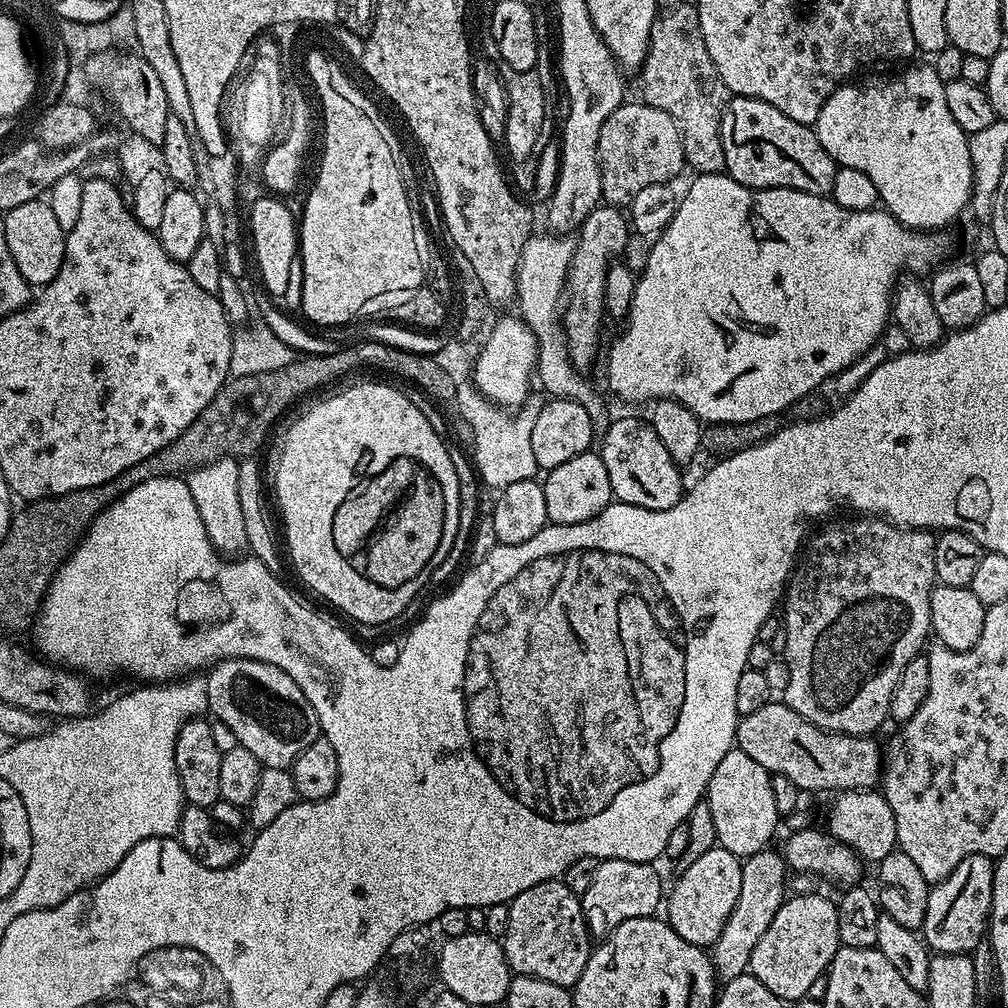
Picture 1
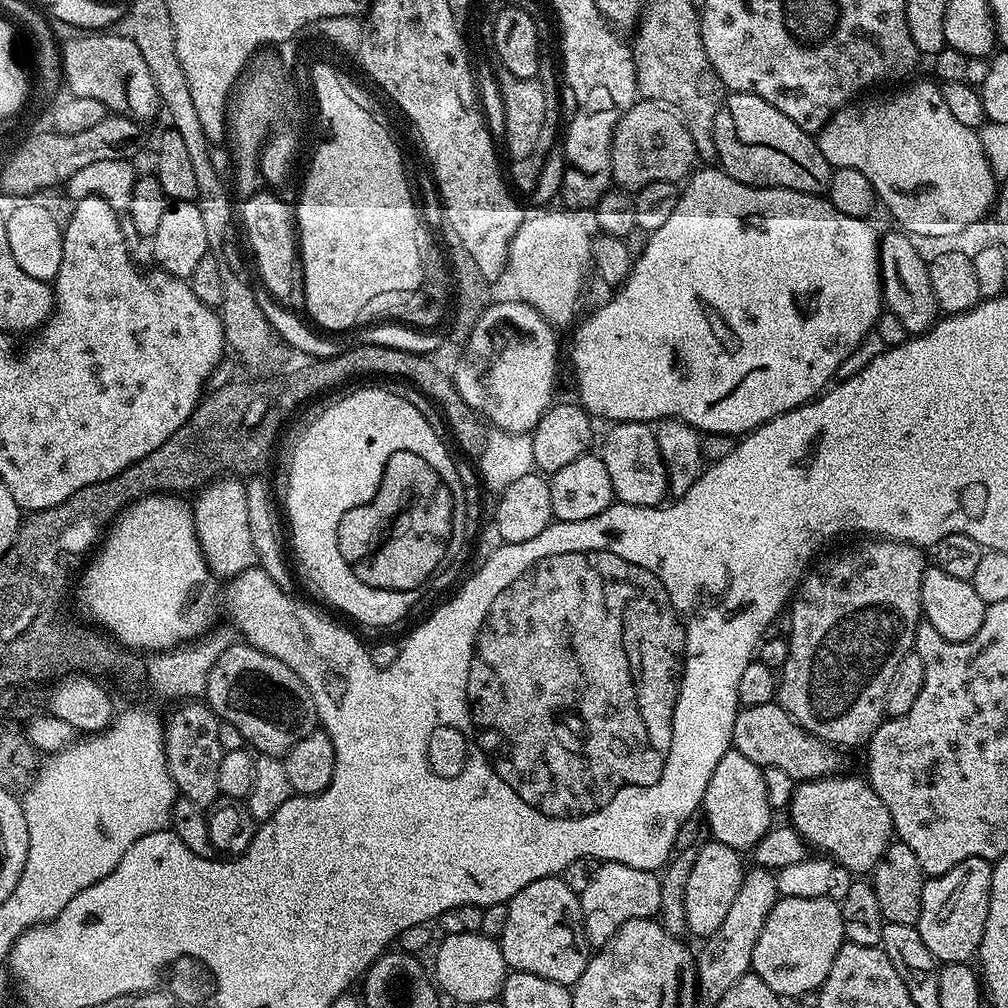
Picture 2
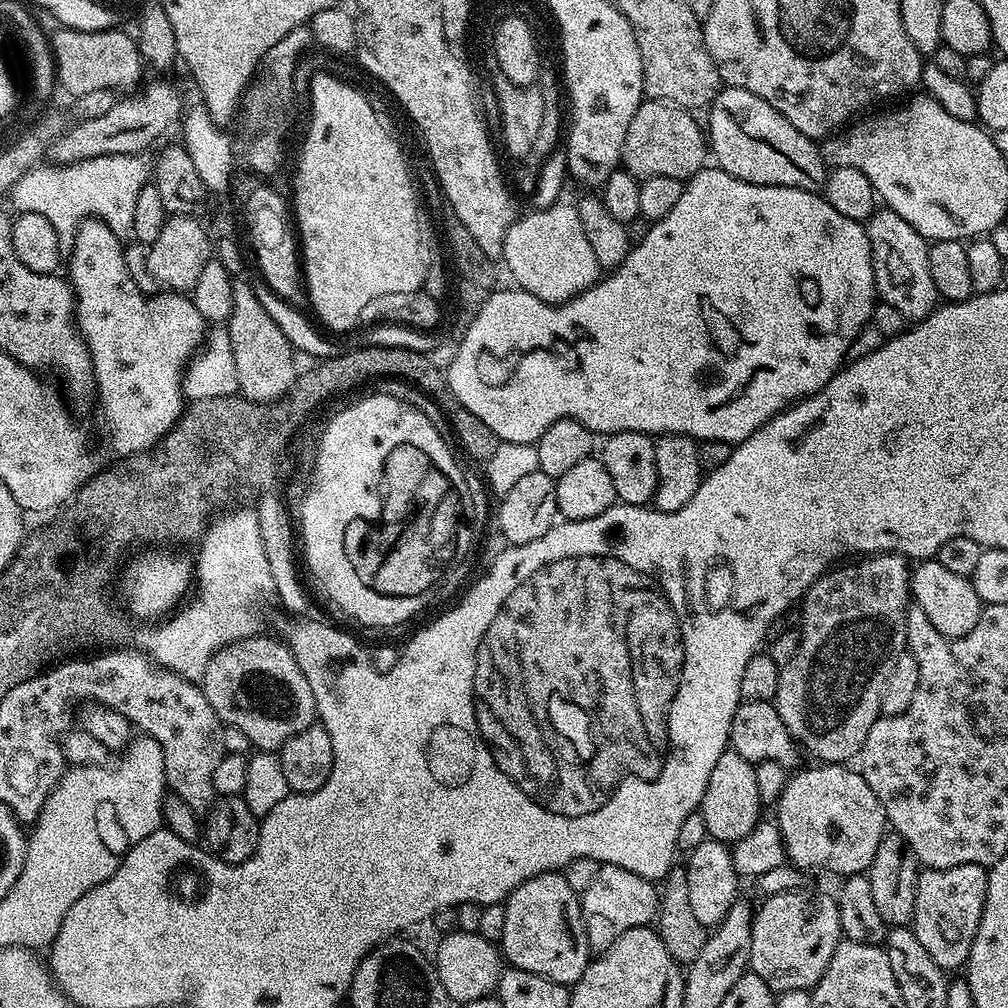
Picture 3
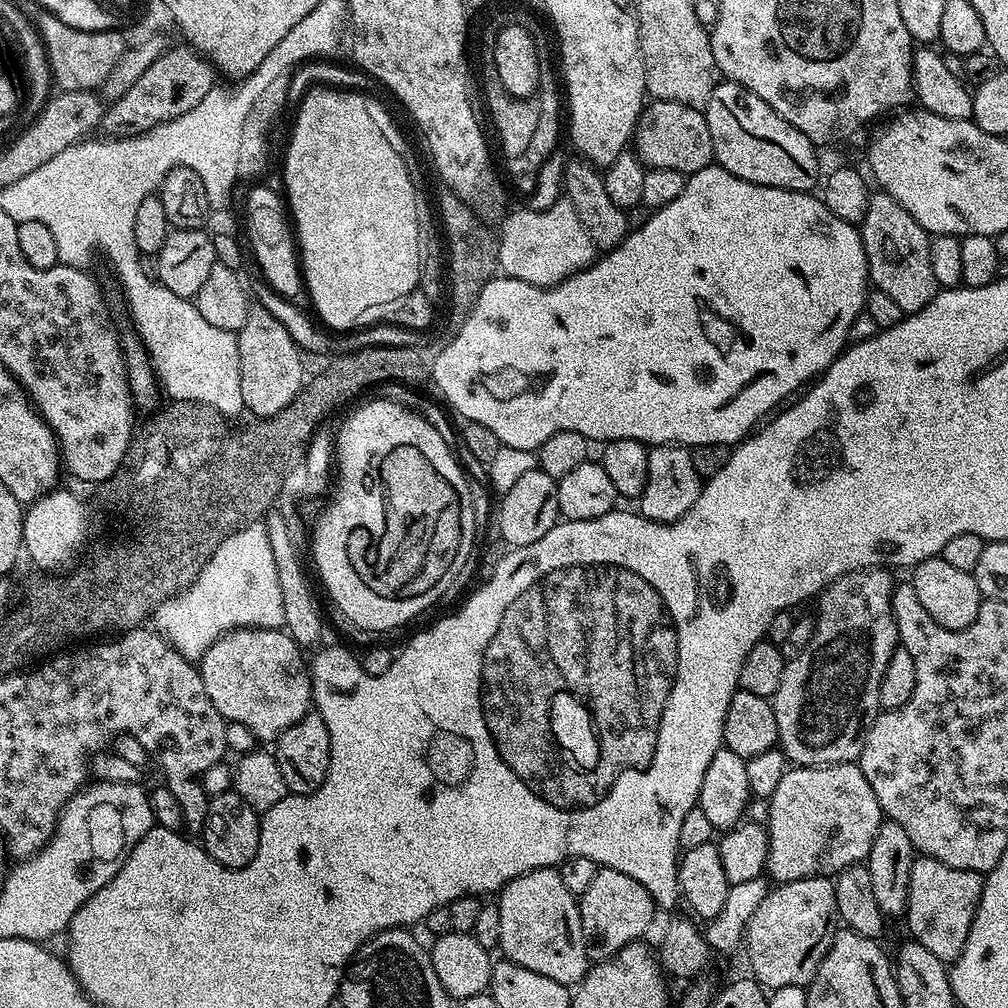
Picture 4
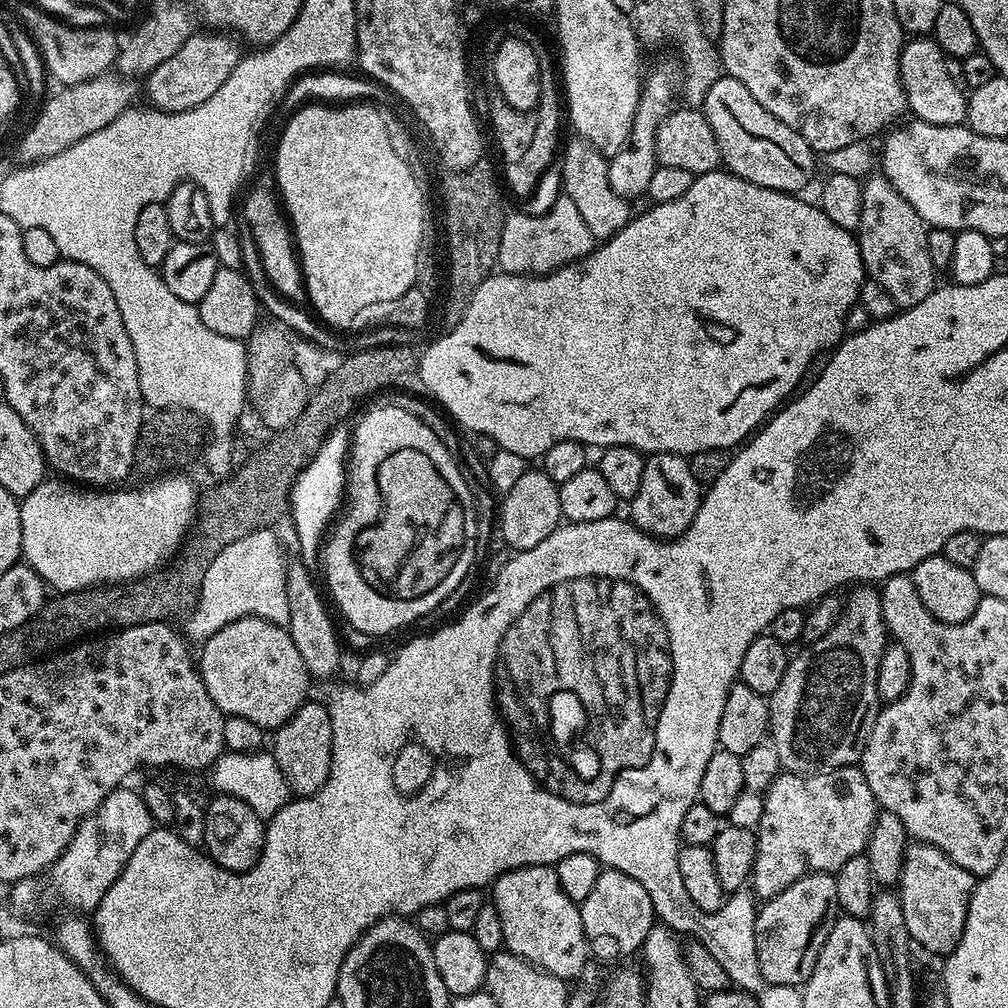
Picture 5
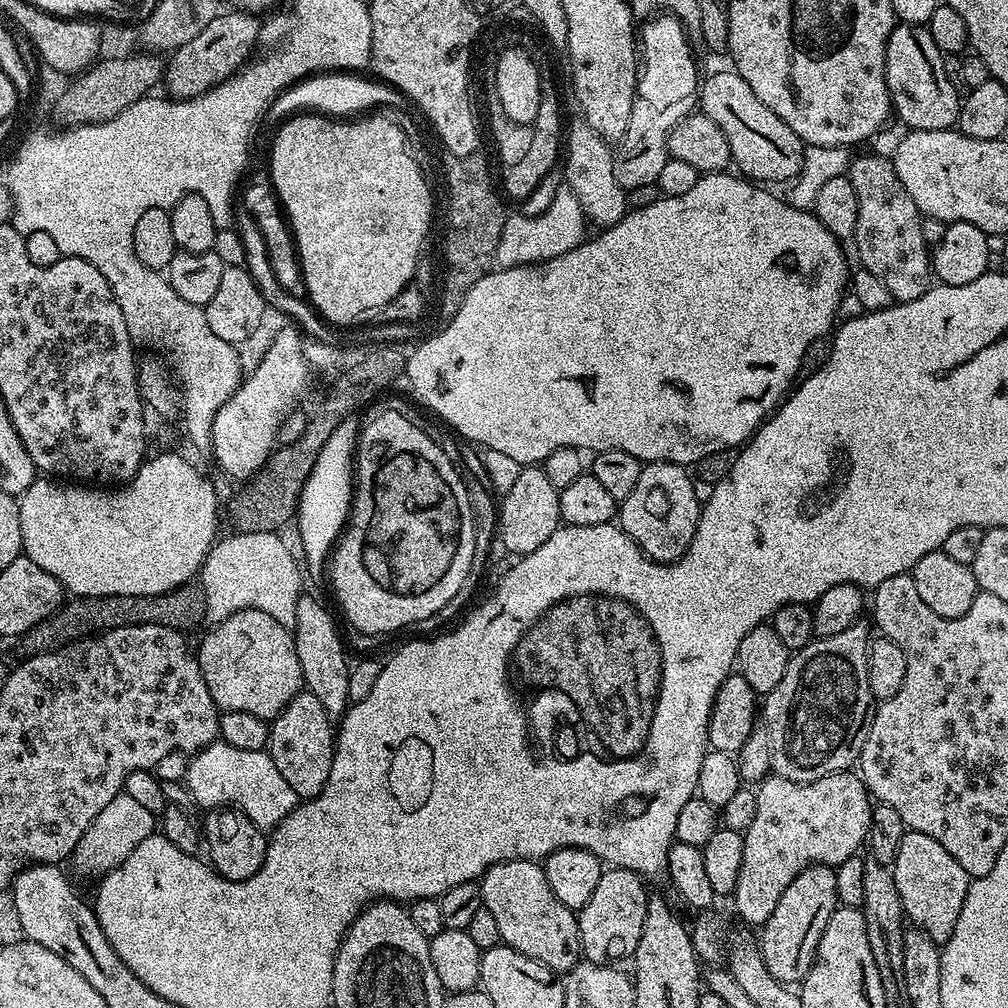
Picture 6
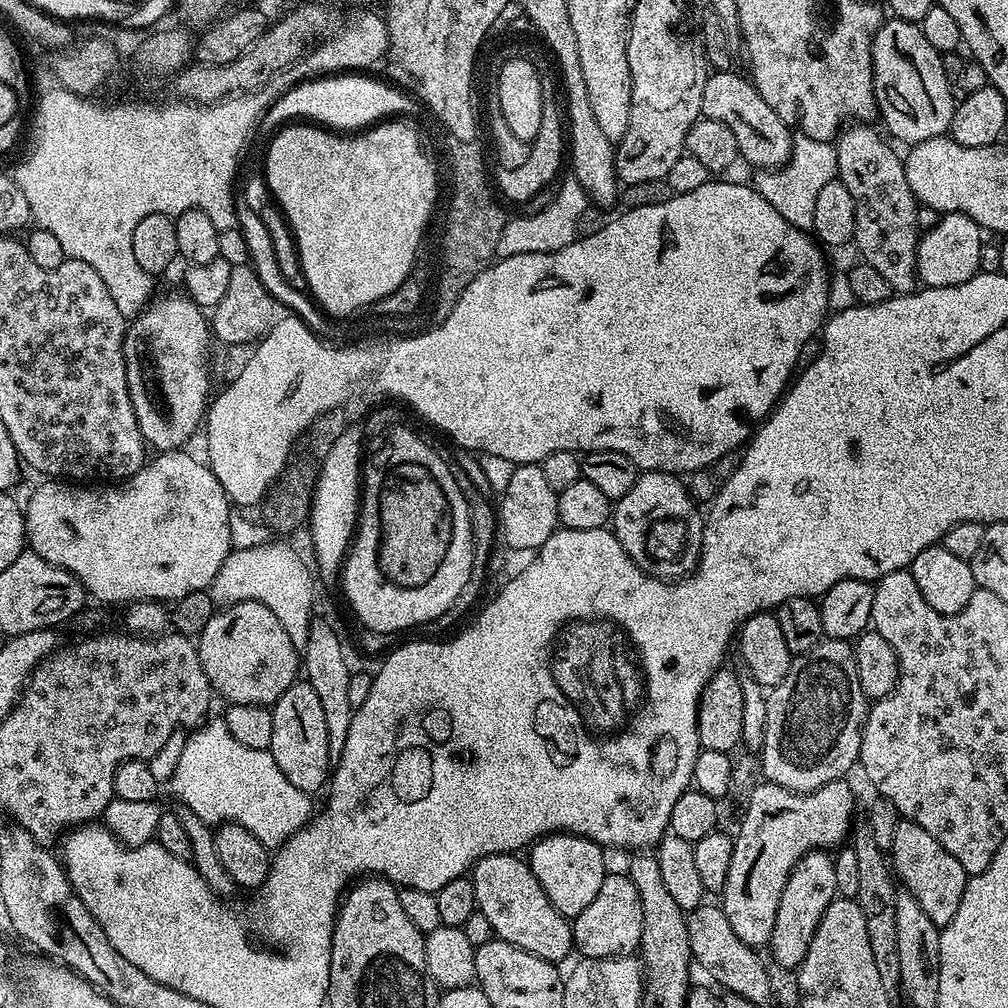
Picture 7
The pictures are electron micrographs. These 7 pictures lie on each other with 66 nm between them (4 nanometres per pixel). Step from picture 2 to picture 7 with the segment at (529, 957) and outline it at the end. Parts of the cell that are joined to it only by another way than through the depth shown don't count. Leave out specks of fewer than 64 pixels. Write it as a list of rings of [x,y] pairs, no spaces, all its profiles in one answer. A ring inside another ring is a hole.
[[[511,852],[490,854],[472,867],[474,898],[479,912],[486,914],[493,933],[543,960],[561,962],[573,955],[572,926],[569,917],[560,913],[546,898],[546,890],[534,878],[527,859]]]

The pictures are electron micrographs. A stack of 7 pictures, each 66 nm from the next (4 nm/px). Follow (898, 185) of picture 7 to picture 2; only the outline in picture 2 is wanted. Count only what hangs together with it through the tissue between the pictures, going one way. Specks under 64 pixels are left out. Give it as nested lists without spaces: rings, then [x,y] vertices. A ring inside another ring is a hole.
[[[903,230],[888,232],[879,237],[880,241],[880,286],[882,304],[885,309],[898,317],[909,334],[929,332],[941,315],[934,298],[934,286],[930,286],[928,260],[916,249],[911,235]]]

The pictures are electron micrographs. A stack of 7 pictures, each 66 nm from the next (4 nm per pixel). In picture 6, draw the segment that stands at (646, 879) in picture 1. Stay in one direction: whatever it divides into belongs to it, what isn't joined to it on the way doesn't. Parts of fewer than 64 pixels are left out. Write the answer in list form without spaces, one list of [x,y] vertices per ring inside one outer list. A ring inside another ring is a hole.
[[[608,866],[601,871],[598,887],[590,902],[579,909],[580,946],[582,956],[590,964],[615,965],[616,960],[635,957],[638,938],[642,938],[642,922],[646,922],[646,906],[649,889],[644,889],[645,881],[637,872],[625,868]]]

